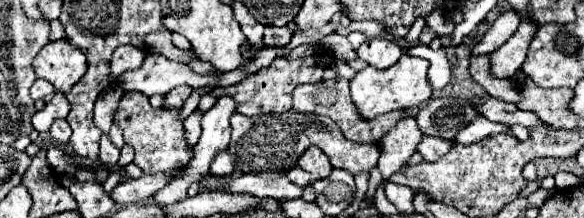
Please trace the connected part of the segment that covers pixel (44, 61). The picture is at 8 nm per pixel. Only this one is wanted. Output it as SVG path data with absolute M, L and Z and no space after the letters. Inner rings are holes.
M59 39L51 41L37 53L33 69L37 77L51 81L57 91L67 93L87 71L87 59L67 39Z

